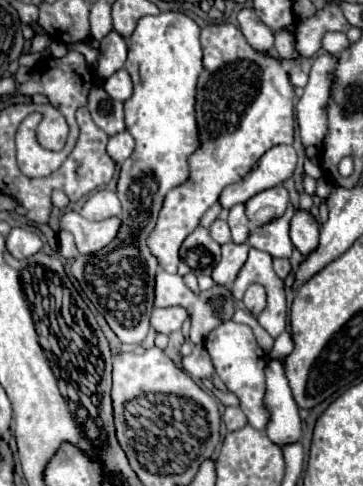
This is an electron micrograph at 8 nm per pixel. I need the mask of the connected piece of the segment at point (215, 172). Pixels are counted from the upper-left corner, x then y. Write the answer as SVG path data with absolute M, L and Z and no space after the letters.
M207 24L201 30L201 48L203 48L203 72L199 76L197 84L197 126L199 126L199 148L191 154L189 166L191 166L191 178L185 180L181 186L173 188L159 210L159 218L151 234L147 236L147 246L151 254L157 258L159 266L175 274L179 264L179 246L181 242L199 226L199 218L205 214L207 208L211 208L221 190L239 178L247 174L255 162L273 146L277 144L293 144L293 84L289 82L289 70L295 66L295 62L283 62L273 56L261 56L257 54L239 28L233 24Z

